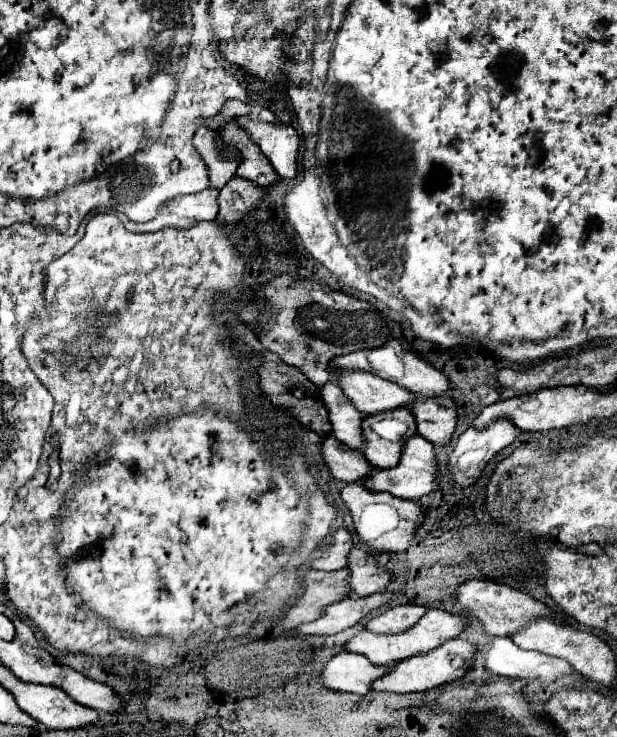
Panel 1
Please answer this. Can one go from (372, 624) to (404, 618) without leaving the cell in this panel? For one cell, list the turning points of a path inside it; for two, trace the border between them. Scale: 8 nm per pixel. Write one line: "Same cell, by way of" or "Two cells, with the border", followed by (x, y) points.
Same cell, by way of (390, 623)

